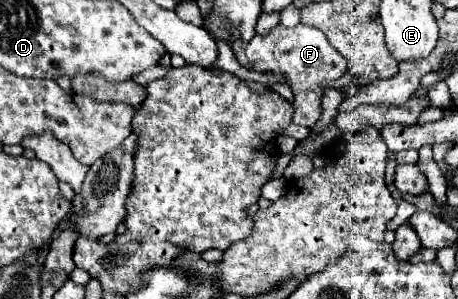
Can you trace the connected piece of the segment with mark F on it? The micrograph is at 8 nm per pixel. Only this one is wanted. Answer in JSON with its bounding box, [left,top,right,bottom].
[232,26,346,128]

